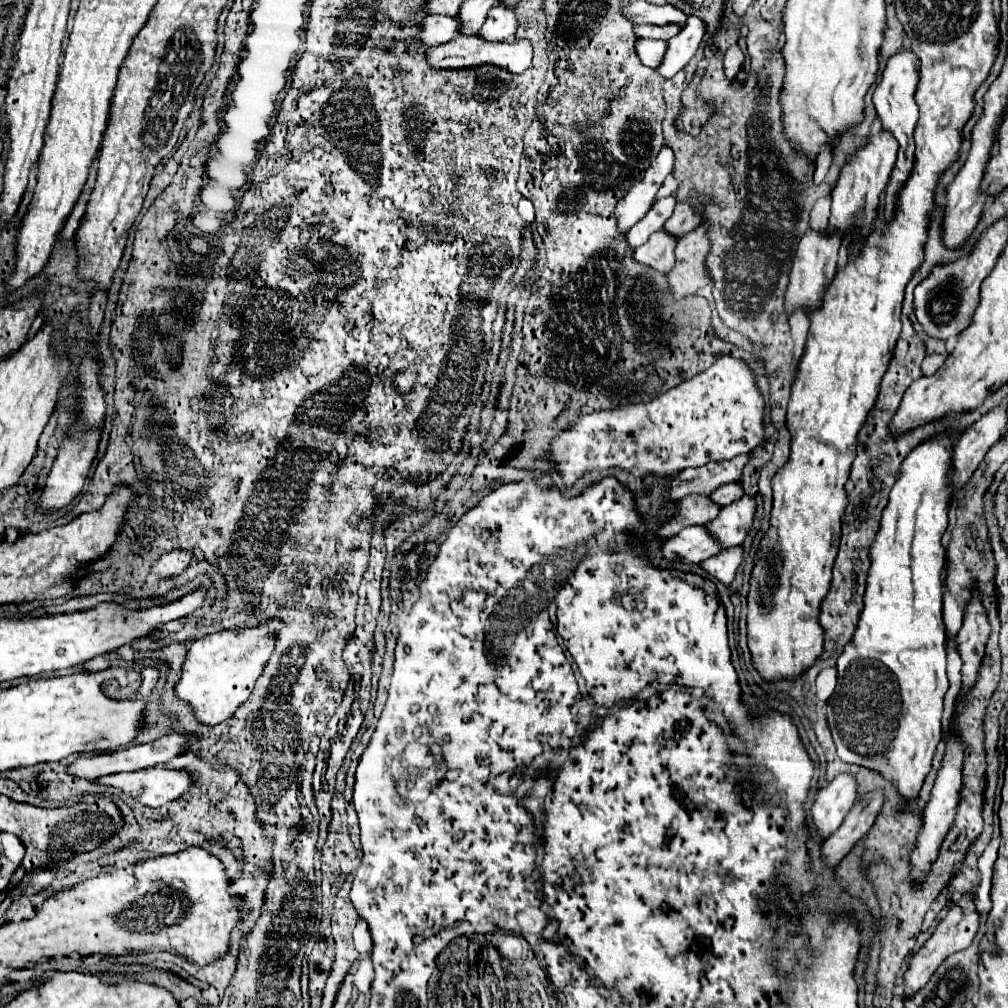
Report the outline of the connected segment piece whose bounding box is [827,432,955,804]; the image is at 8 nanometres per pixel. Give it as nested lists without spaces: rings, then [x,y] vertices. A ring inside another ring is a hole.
[[[939,432],[939,434],[935,434],[935,438],[929,438],[927,442],[921,442],[915,450],[911,450],[911,454],[907,454],[907,458],[901,464],[899,478],[897,478],[891,494],[889,494],[889,504],[885,506],[885,510],[881,514],[879,532],[877,532],[877,536],[875,536],[875,540],[873,540],[873,544],[869,548],[871,568],[869,568],[869,574],[867,574],[867,590],[865,590],[865,596],[863,596],[865,606],[863,606],[863,612],[861,612],[861,618],[859,618],[859,624],[857,624],[857,630],[855,630],[851,642],[843,648],[843,654],[837,660],[839,680],[837,680],[837,688],[833,692],[833,698],[827,704],[827,722],[829,722],[831,734],[833,734],[835,746],[837,746],[837,756],[843,762],[867,766],[871,770],[881,772],[887,780],[893,780],[897,784],[899,792],[903,794],[905,804],[907,804],[907,800],[913,800],[919,794],[919,790],[923,786],[923,780],[931,772],[931,762],[933,762],[933,754],[937,750],[937,744],[943,738],[943,730],[941,730],[943,728],[941,726],[941,720],[943,720],[943,698],[945,698],[945,692],[949,688],[949,680],[947,680],[947,670],[945,670],[945,662],[947,662],[947,648],[945,648],[947,646],[947,638],[945,638],[945,624],[943,624],[945,548],[941,544],[941,536],[947,530],[949,506],[951,506],[951,494],[953,494],[953,476],[955,476],[955,470],[951,468],[953,466],[953,450],[955,450],[953,442],[955,442],[955,438],[951,434]],[[869,662],[881,662],[885,668],[857,668],[857,666],[869,666]]]

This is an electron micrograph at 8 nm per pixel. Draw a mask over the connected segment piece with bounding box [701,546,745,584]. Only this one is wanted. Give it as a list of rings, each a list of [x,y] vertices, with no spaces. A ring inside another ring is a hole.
[[[733,546],[733,548],[727,548],[723,552],[719,552],[717,556],[713,558],[707,558],[701,562],[701,566],[713,574],[717,580],[721,580],[723,584],[731,584],[735,580],[735,574],[737,574],[737,568],[741,566],[743,562],[743,546]]]

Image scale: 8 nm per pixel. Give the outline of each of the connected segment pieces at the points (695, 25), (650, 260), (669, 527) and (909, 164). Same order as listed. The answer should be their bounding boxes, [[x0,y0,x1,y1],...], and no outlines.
[[657,16,705,78],[635,230,679,272],[657,496,721,538],[873,50,919,220]]

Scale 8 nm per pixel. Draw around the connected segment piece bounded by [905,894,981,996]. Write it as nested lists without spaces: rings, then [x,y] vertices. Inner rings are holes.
[[[963,894],[955,904],[949,906],[945,918],[939,922],[939,926],[935,928],[933,936],[931,936],[931,938],[923,944],[923,948],[913,956],[911,966],[909,966],[909,970],[905,972],[907,996],[911,996],[911,994],[915,994],[917,990],[921,990],[921,988],[929,982],[929,978],[931,978],[931,974],[937,970],[937,966],[939,966],[947,956],[955,954],[955,952],[959,952],[959,950],[965,950],[965,948],[973,942],[973,938],[975,938],[975,934],[977,934],[977,930],[979,930],[979,924],[981,924],[981,916],[979,916],[977,906],[975,906],[975,896],[973,896],[973,894]]]

